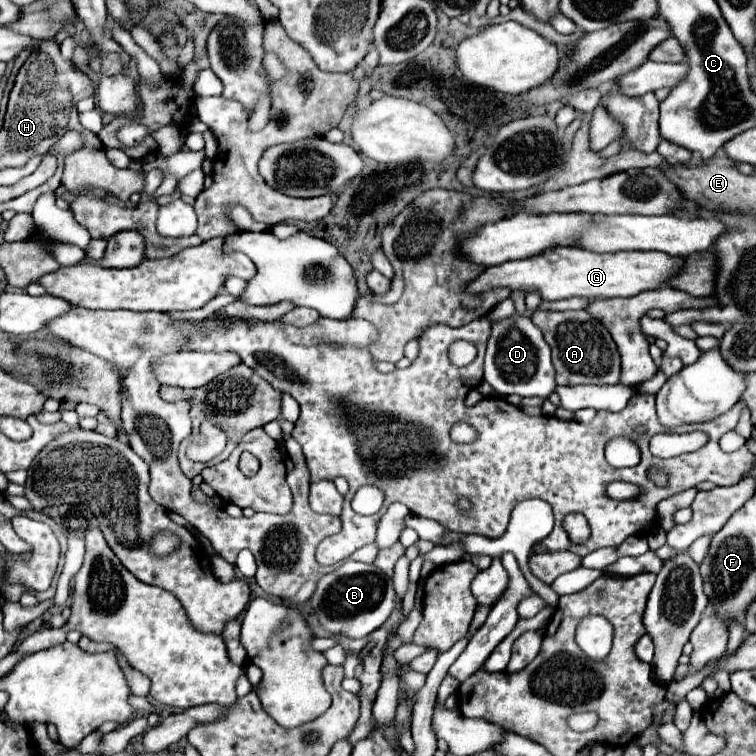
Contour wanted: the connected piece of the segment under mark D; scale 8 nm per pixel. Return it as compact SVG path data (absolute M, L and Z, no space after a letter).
M515 314L491 324L491 338L485 354L485 382L489 382L493 390L503 396L519 394L547 398L551 392L555 392L557 384L555 368L551 364L551 348L529 316Z

